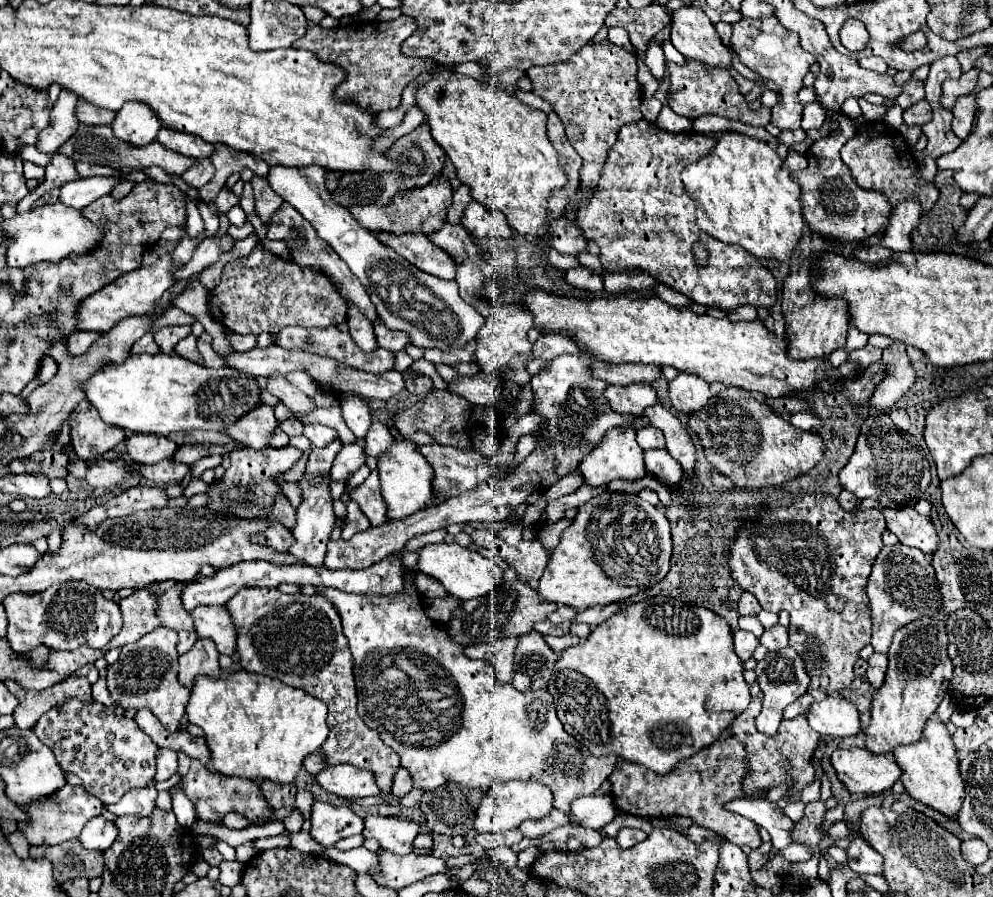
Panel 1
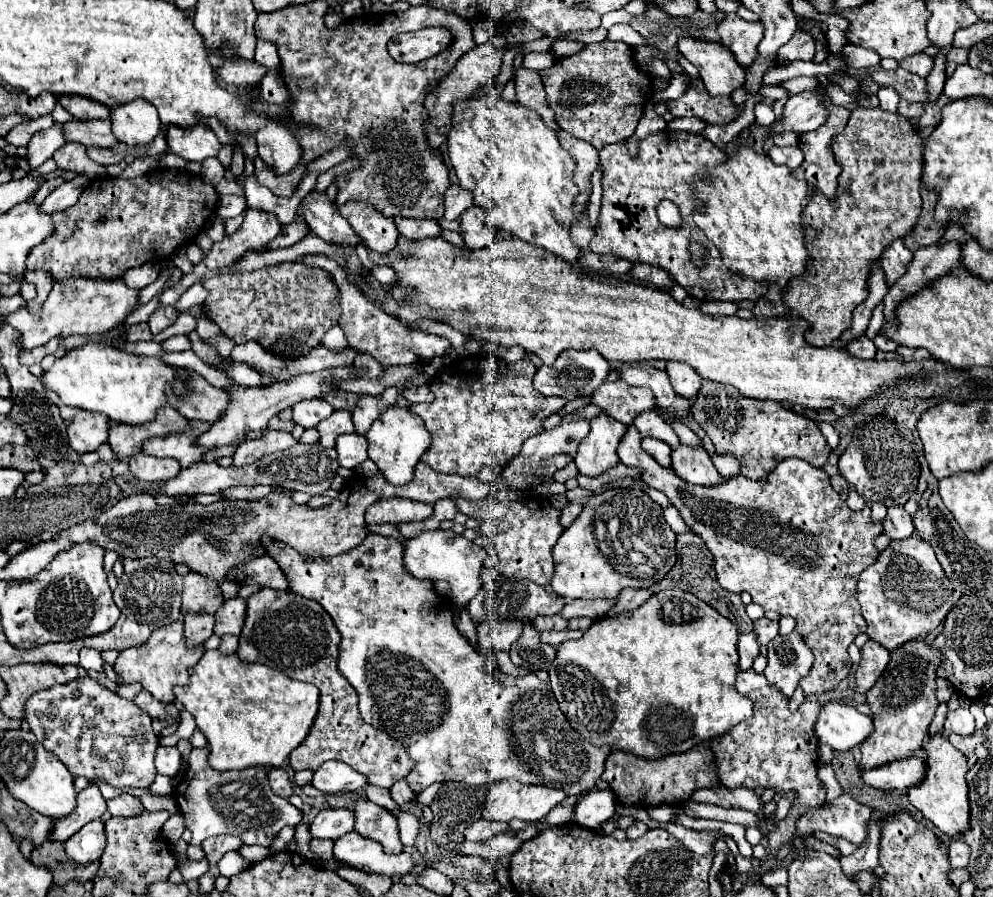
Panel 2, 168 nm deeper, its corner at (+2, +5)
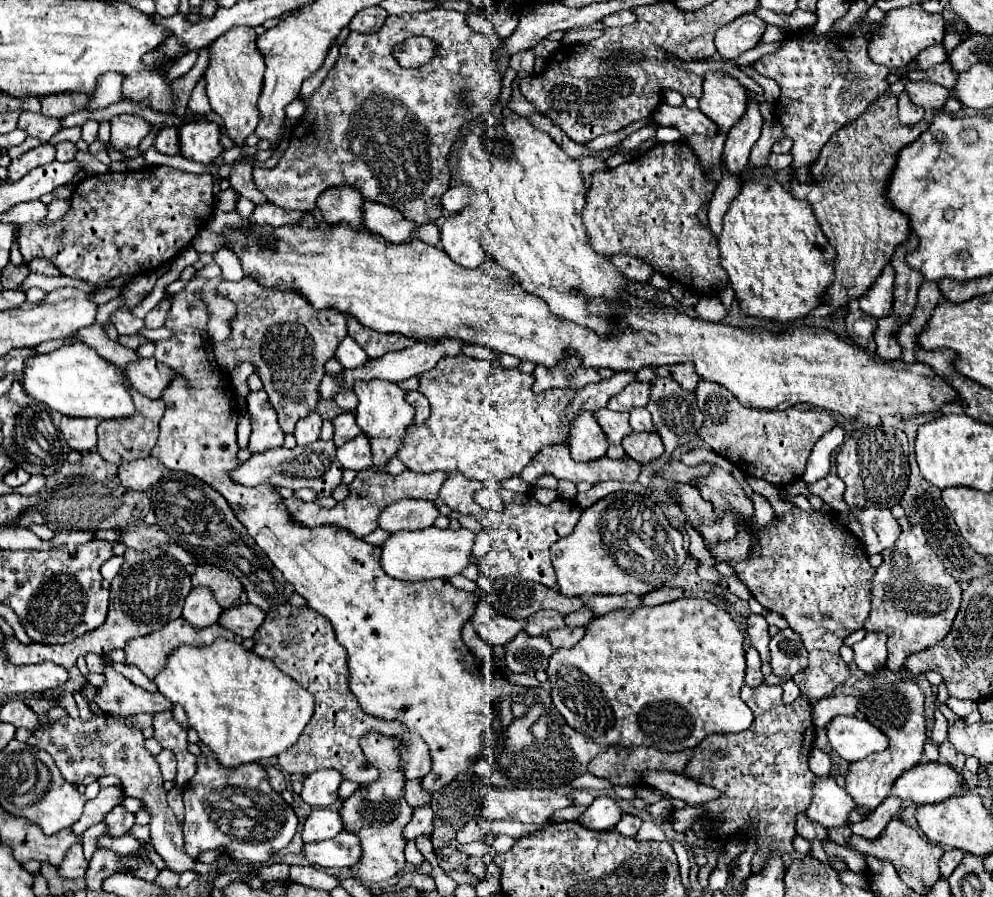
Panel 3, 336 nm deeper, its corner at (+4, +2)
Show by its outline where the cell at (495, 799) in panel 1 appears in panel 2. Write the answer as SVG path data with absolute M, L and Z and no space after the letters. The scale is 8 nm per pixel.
M502 780L502 782L492 784L484 802L482 818L502 820L502 822L510 822L512 818L520 818L520 820L534 822L534 820L542 820L564 798L566 798L566 794L562 790L554 790L554 788L546 788L546 786L534 786L534 784L522 784L518 780Z

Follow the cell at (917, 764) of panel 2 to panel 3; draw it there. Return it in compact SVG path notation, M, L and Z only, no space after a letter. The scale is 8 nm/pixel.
M922 761L920 765L914 765L912 769L904 771L896 783L892 785L892 795L900 797L904 801L904 805L908 805L910 801L914 805L926 805L926 803L938 803L944 801L948 797L960 795L964 791L964 779L948 765L942 763L934 763L934 761Z

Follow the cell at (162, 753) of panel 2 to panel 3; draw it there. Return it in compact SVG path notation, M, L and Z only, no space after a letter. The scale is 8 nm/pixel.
M162 749L158 755L156 755L156 761L160 765L160 771L162 771L162 777L166 781L174 781L176 777L176 757L170 749Z

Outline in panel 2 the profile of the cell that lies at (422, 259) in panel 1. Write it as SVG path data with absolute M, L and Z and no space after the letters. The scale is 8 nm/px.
M346 202L338 206L338 212L348 220L352 230L366 242L370 250L386 254L386 250L394 248L394 242L400 236L394 220L382 216L374 206L366 202Z

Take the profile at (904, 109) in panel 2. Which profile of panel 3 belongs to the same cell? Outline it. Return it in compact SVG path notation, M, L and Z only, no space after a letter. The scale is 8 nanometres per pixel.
M900 93L898 97L898 119L904 125L914 125L924 117L925 110L914 103L910 103L906 93Z

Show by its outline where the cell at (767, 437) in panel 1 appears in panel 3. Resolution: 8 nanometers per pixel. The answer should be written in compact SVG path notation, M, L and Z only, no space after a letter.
M700 381L694 393L704 413L698 435L736 467L776 487L786 487L804 475L814 443L836 425L828 411L798 411L794 407L786 411L748 409L728 389L712 381Z

